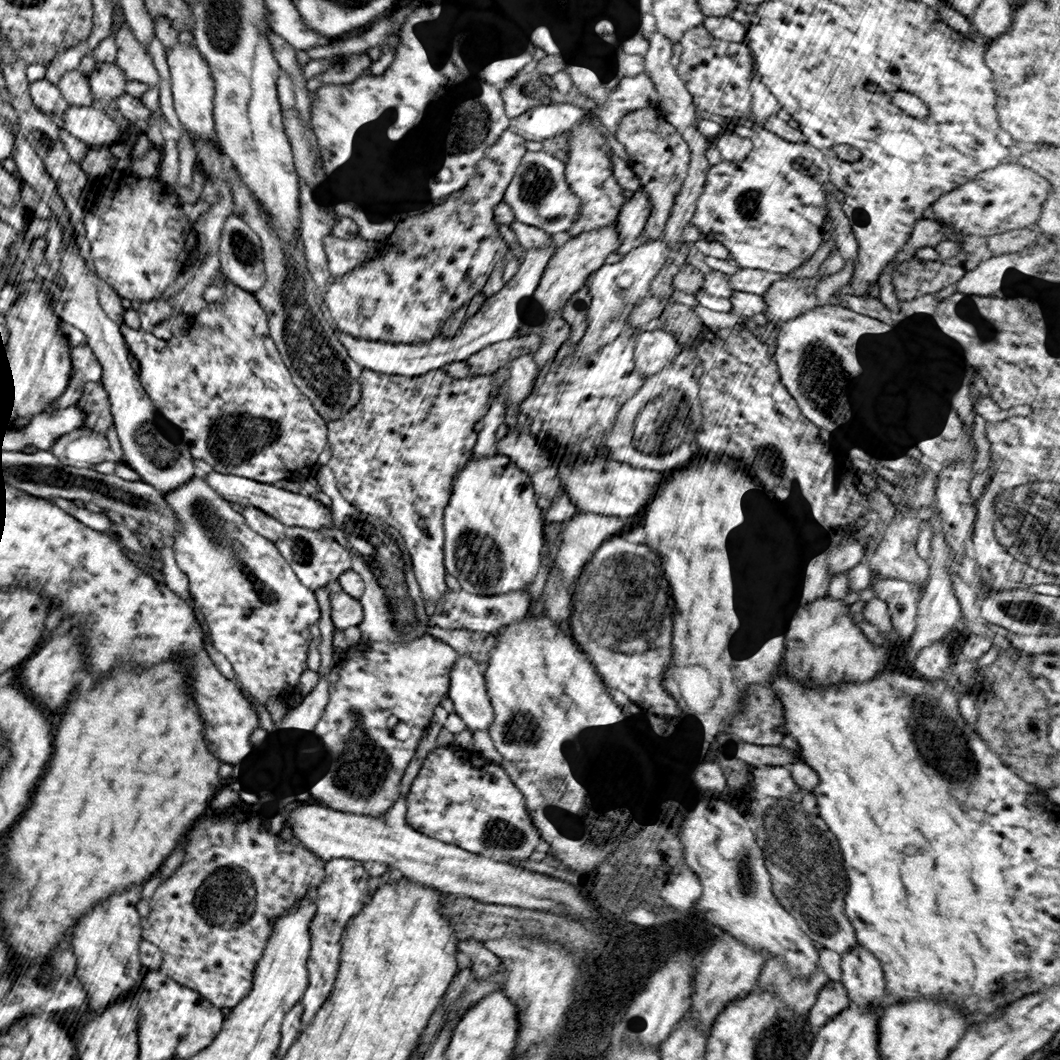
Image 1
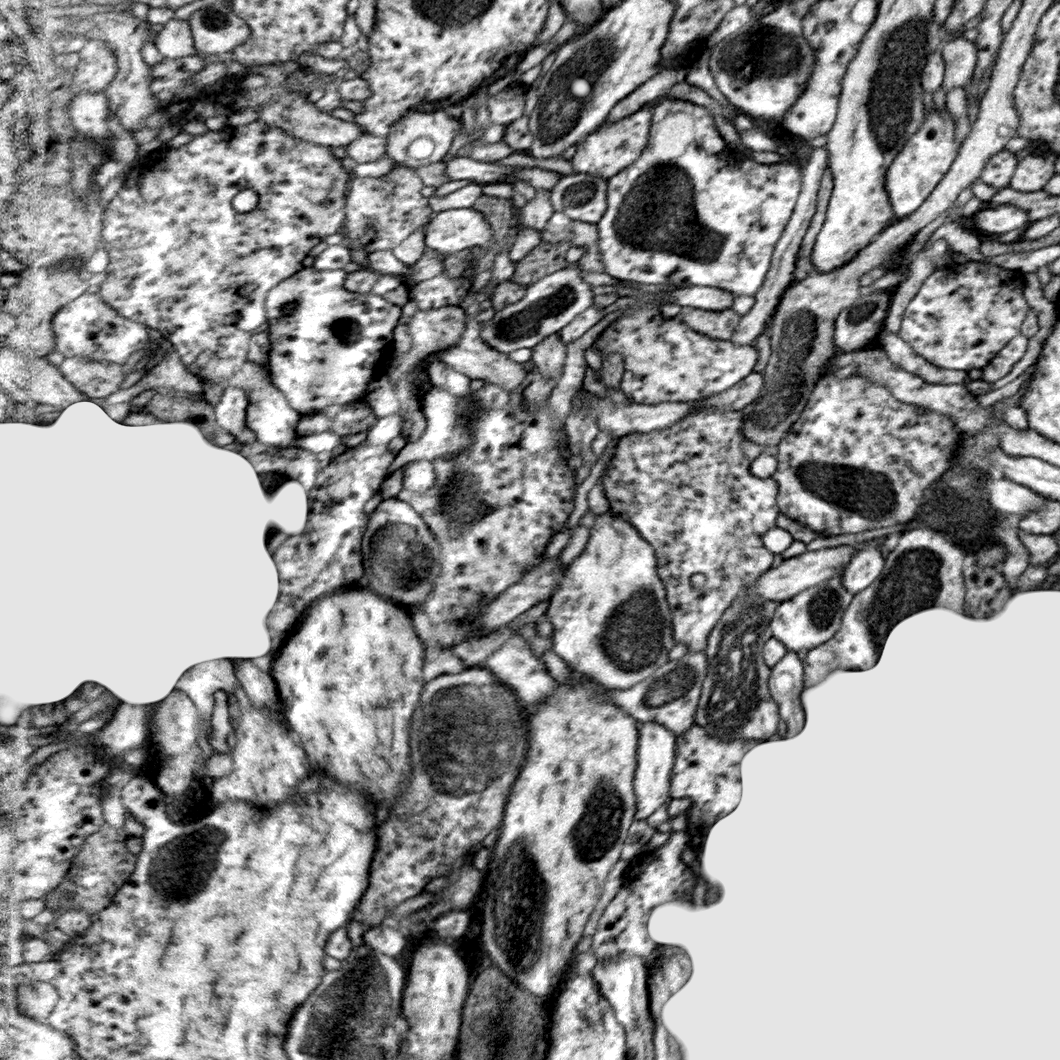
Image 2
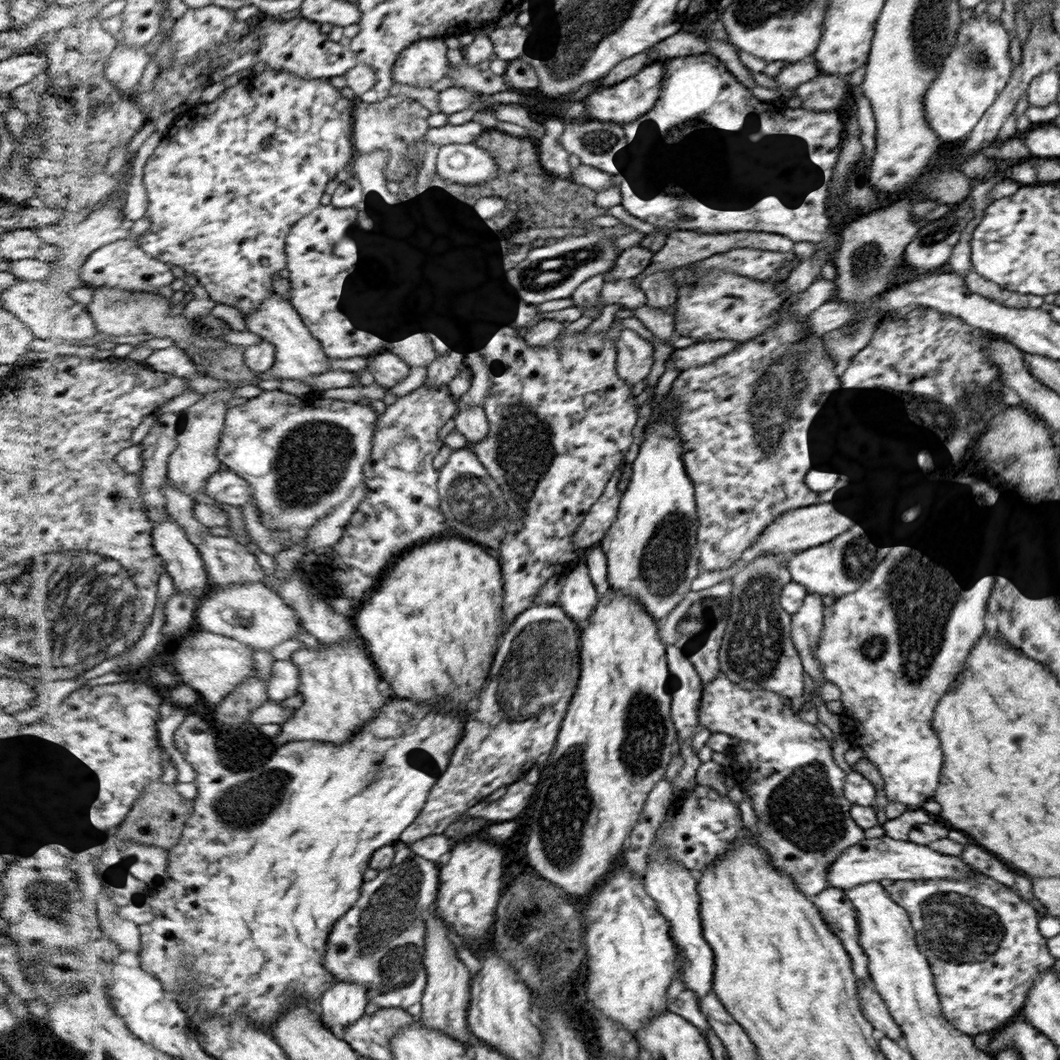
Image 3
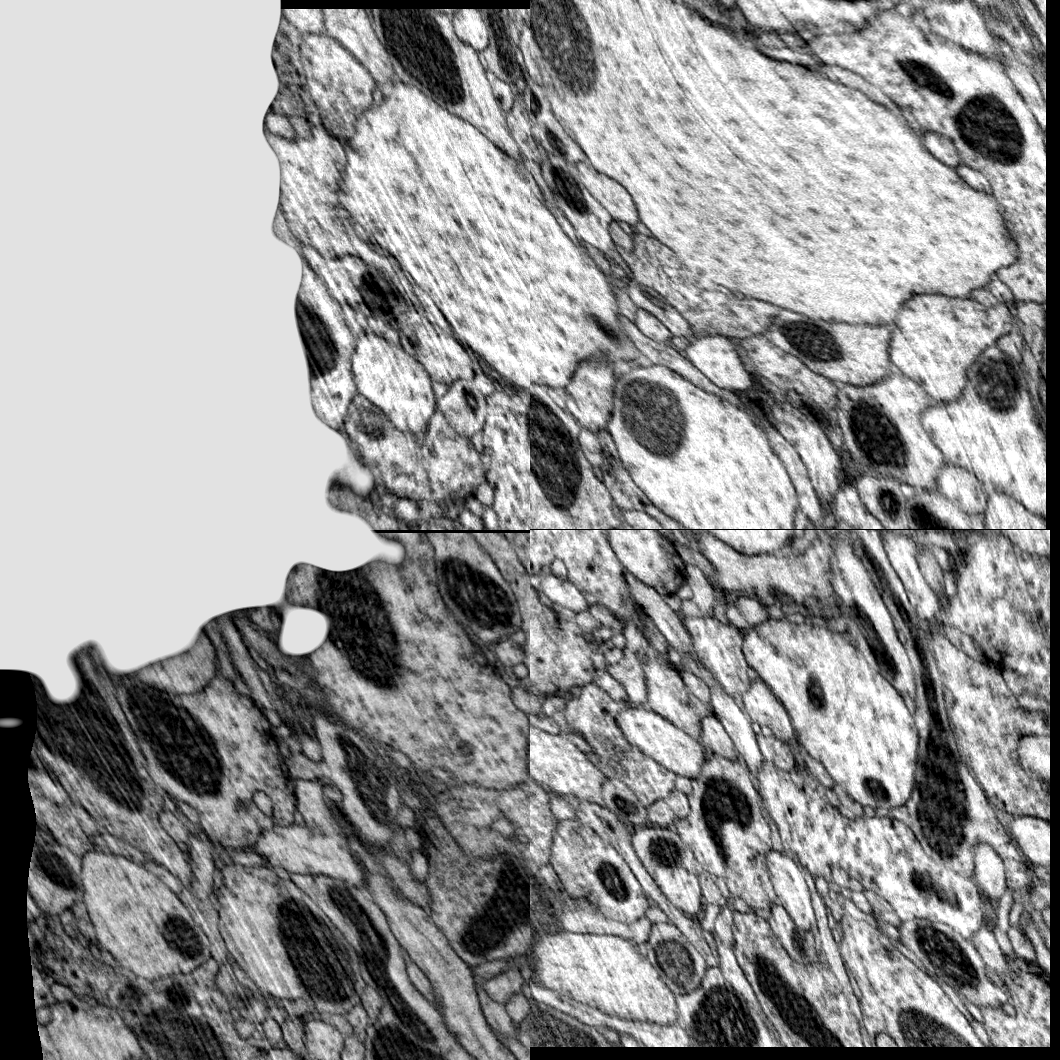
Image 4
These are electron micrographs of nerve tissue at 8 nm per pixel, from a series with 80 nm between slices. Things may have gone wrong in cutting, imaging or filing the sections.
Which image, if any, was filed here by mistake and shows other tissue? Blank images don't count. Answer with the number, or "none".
4

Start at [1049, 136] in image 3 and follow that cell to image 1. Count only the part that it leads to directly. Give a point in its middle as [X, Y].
[94, 127]

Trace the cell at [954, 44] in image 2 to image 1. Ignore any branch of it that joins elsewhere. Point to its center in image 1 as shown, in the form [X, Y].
[160, 0]

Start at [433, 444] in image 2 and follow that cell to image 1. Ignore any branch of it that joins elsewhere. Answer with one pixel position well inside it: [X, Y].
[620, 288]

